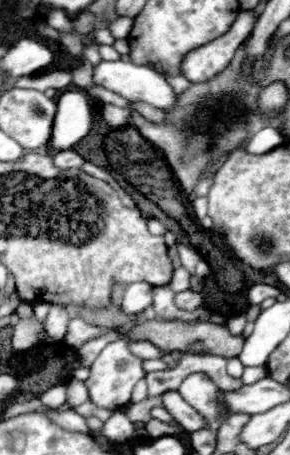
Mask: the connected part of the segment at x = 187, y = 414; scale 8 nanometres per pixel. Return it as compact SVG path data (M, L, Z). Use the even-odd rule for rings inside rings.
M167 390L165 394L161 394L163 398L163 404L167 408L167 412L187 430L187 432L193 432L193 430L199 430L205 426L205 420L179 396L177 390Z

